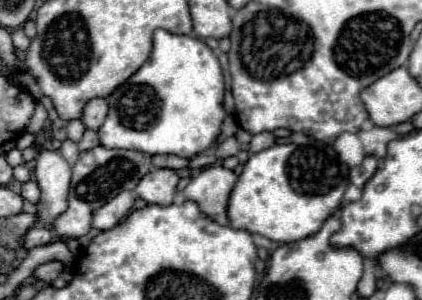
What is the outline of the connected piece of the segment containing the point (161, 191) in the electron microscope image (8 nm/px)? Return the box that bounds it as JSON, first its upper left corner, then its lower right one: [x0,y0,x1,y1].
[135,168,179,206]

